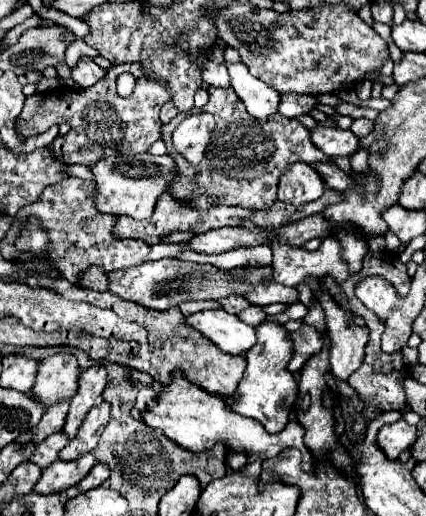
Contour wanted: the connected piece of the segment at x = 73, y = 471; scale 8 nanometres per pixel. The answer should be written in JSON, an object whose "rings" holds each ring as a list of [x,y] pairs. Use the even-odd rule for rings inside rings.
{"rings":[[[93,453],[81,455],[79,459],[75,459],[71,463],[63,463],[61,459],[57,459],[55,463],[51,463],[49,467],[45,467],[41,471],[41,477],[39,477],[39,483],[35,485],[35,491],[41,495],[65,491],[71,485],[79,483],[87,475],[87,471],[95,465],[95,461],[97,459],[93,457]]]}

